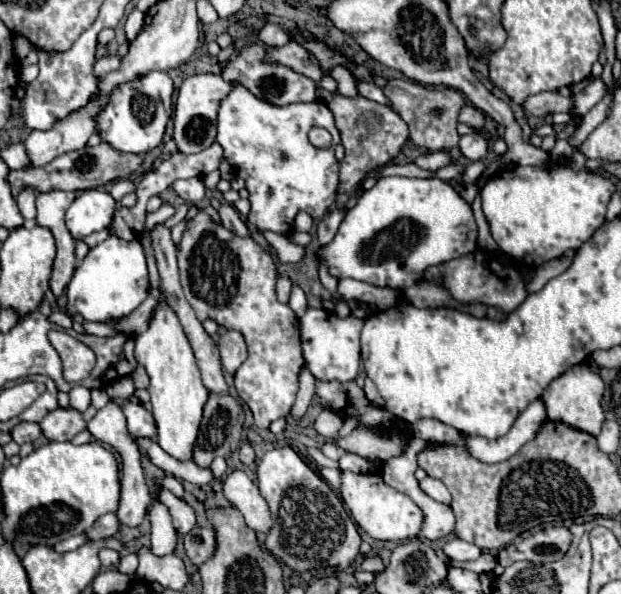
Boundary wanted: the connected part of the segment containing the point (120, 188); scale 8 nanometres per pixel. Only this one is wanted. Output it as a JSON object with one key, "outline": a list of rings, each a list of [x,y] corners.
{"outline":[[[118,180],[118,182],[114,182],[114,186],[112,186],[112,190],[110,190],[110,194],[112,194],[112,198],[114,198],[116,202],[120,202],[122,196],[128,194],[128,192],[134,192],[134,184],[132,184],[130,180]]]}

